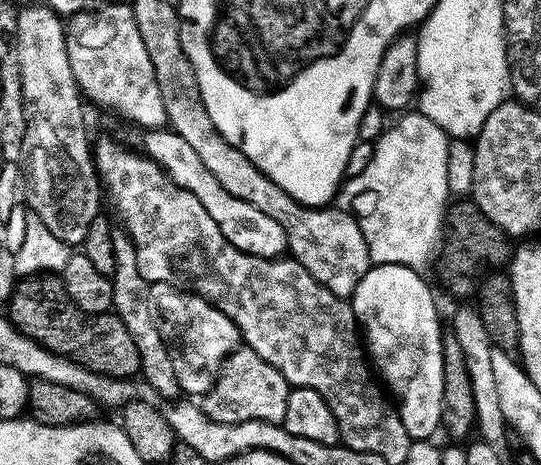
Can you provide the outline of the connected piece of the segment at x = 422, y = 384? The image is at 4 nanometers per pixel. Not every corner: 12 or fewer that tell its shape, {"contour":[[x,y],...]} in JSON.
{"contour":[[373,264],[350,297],[413,441],[435,437],[444,332],[421,273]]}

